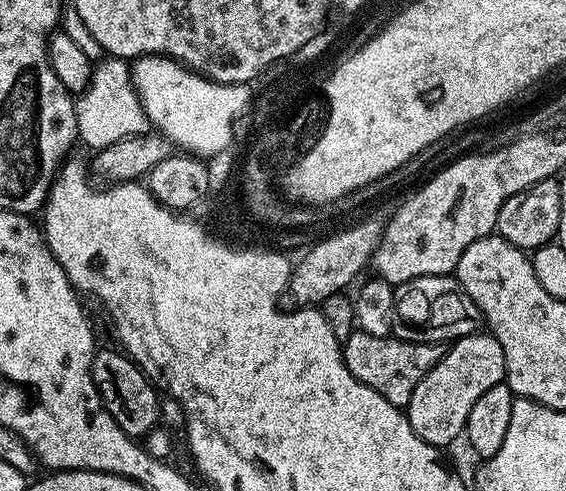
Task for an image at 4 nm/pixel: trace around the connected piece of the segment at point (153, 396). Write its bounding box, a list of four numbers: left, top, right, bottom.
[91,349,160,440]

